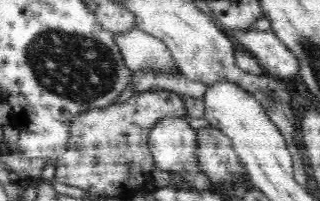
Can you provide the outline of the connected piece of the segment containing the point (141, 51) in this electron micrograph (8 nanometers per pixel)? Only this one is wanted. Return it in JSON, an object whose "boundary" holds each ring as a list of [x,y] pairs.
{"boundary":[[[140,28],[114,34],[125,65],[134,71],[168,71],[180,73],[166,44]]]}

